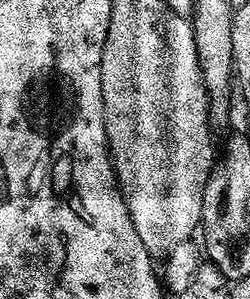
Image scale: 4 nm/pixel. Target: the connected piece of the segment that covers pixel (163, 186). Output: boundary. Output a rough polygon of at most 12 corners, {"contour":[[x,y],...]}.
{"contour":[[160,29],[102,51],[108,152],[138,239],[197,232],[214,164],[202,71]]}

